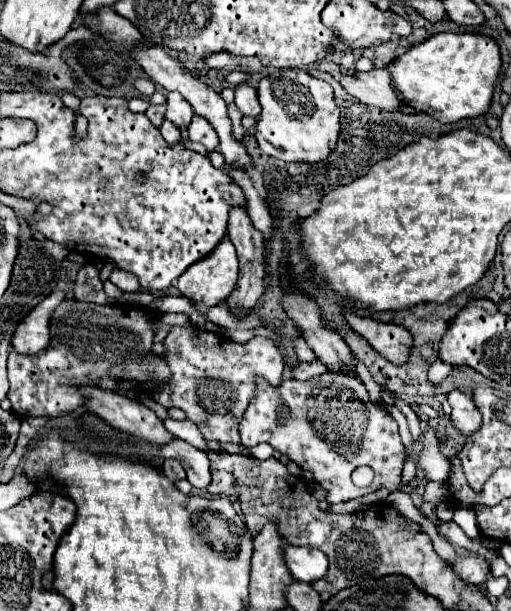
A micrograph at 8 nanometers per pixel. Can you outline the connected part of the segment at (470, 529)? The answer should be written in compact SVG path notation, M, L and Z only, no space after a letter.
M457 507L453 521L467 533L467 537L471 537L471 539L481 537L477 521L475 521L475 511L471 507Z

